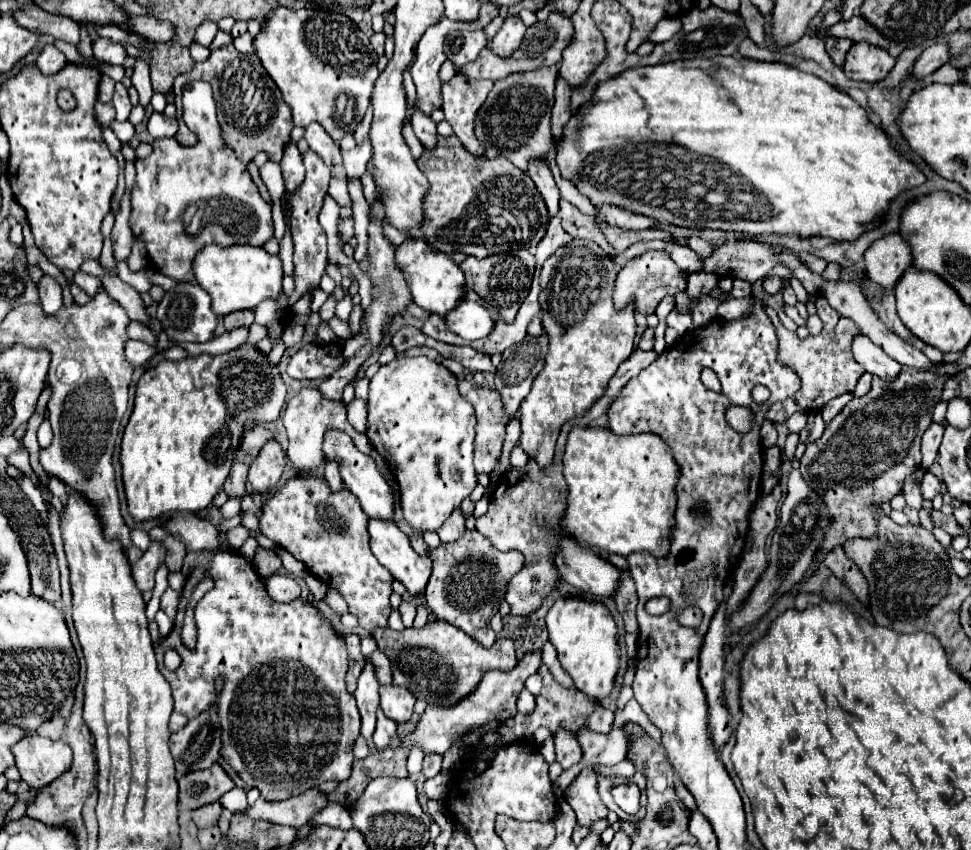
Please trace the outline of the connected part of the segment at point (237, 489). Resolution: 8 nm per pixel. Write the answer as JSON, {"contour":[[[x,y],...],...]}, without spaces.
{"contour":[[[234,460],[230,476],[224,484],[224,490],[230,498],[234,498],[234,496],[242,498],[244,496],[244,492],[246,492],[246,474],[248,474],[248,464],[244,464],[240,460]]]}

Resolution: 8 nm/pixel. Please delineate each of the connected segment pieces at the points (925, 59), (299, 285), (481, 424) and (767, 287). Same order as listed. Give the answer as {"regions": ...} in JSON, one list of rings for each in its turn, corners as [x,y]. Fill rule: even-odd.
{"regions":[[[[934,44],[924,50],[920,60],[916,62],[916,78],[932,76],[940,66],[944,66],[950,60],[950,46],[948,44]]],[[[306,150],[302,154],[302,158],[304,158],[304,166],[306,166],[306,180],[294,194],[284,196],[284,200],[290,204],[290,230],[292,230],[292,240],[294,240],[294,282],[296,282],[296,288],[290,296],[286,296],[286,294],[280,296],[278,310],[282,312],[282,316],[288,308],[292,308],[292,304],[298,298],[302,298],[304,294],[308,294],[310,290],[320,286],[320,278],[322,278],[324,268],[328,264],[328,258],[326,258],[326,232],[318,222],[318,214],[320,214],[322,204],[324,204],[324,196],[328,192],[330,168],[312,150]]],[[[472,386],[468,392],[460,392],[476,410],[478,428],[474,442],[474,468],[478,474],[492,474],[502,454],[506,426],[510,420],[518,420],[520,414],[508,414],[498,390]]],[[[768,274],[764,280],[762,280],[762,288],[764,288],[764,292],[766,294],[778,294],[780,290],[782,290],[782,280],[780,278],[776,278],[776,276],[772,276],[772,274]]]]}

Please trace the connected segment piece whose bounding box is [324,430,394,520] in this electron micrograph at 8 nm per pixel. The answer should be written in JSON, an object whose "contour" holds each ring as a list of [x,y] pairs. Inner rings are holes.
{"contour":[[[330,430],[324,438],[324,454],[326,458],[332,458],[340,464],[340,474],[342,474],[342,482],[344,482],[344,488],[348,488],[362,504],[362,510],[370,516],[370,518],[376,518],[376,520],[394,520],[394,502],[392,502],[392,488],[388,486],[388,482],[384,480],[384,476],[378,472],[376,468],[376,462],[362,454],[352,438],[344,432],[334,432]]]}

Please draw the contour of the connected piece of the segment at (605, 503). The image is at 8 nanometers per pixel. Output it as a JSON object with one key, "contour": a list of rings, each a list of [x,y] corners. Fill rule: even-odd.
{"contour":[[[572,428],[564,452],[564,478],[570,488],[564,522],[580,544],[588,544],[590,548],[602,548],[610,554],[620,554],[624,558],[640,550],[646,550],[656,558],[668,556],[672,526],[676,524],[674,510],[680,468],[668,444],[660,436],[616,436],[604,428]]]}

